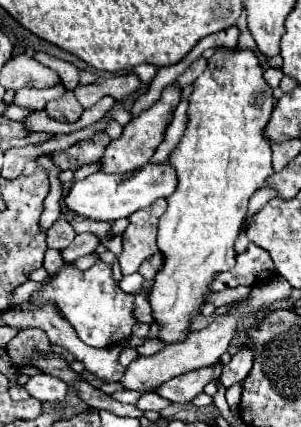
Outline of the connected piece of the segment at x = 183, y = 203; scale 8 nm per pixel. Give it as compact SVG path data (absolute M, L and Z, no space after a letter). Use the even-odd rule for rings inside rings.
M217 49L209 59L207 69L193 83L193 93L187 103L187 127L177 147L169 153L169 163L177 173L177 189L167 199L167 211L159 217L157 227L157 247L163 255L163 265L147 295L153 323L159 325L157 339L165 345L187 339L195 311L201 309L205 295L211 291L209 285L213 283L213 277L235 265L233 243L241 231L249 197L255 189L263 187L267 177L273 173L271 147L263 135L263 127L269 121L275 99L271 87L263 79L263 69L253 49Z

